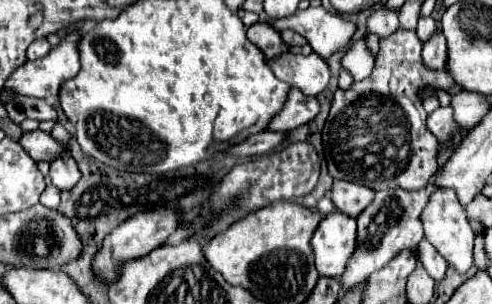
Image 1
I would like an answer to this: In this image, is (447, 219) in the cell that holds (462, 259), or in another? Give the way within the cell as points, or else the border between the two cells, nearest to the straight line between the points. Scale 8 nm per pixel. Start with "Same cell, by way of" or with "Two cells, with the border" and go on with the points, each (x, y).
Same cell, by way of (451, 241)

